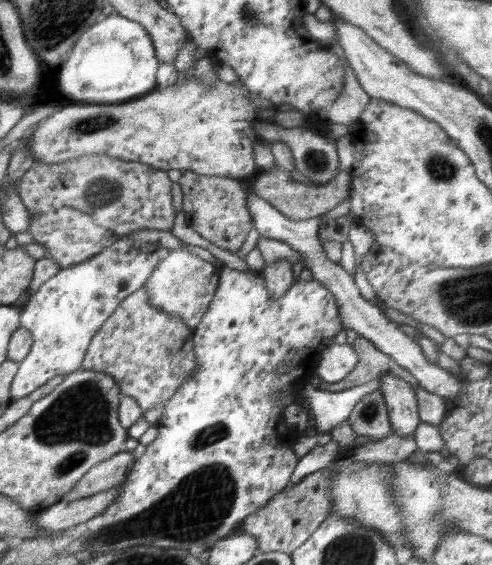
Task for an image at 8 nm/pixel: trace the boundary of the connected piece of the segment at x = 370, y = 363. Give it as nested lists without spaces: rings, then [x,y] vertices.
[[[358,337],[352,344],[353,349],[358,356],[355,368],[342,380],[335,384],[329,384],[325,381],[319,382],[319,390],[327,390],[329,392],[341,392],[348,388],[358,387],[371,380],[379,379],[390,368],[393,363],[392,358],[377,350],[371,341],[365,337]]]

